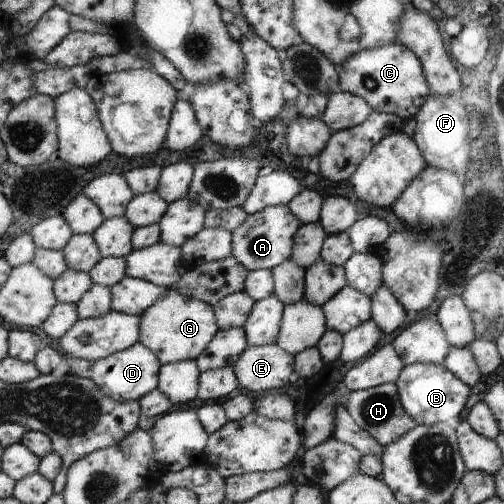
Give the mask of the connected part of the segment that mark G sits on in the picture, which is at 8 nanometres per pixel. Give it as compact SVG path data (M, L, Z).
M176 287L158 300L143 317L141 343L157 353L164 364L199 359L221 332L214 306L184 294Z

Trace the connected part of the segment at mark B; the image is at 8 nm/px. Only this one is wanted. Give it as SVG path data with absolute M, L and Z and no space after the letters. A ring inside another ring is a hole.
M413 363L406 365L397 382L401 405L417 425L434 425L434 422L447 423L456 418L470 396L470 386L460 381L444 364Z

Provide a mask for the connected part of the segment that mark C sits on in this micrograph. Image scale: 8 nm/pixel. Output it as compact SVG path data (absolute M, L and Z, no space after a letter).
M394 42L380 48L364 50L346 60L346 63L335 65L335 69L342 91L369 101L375 111L396 114L405 121L417 118L420 108L425 106L430 96L429 84L420 58L404 44Z

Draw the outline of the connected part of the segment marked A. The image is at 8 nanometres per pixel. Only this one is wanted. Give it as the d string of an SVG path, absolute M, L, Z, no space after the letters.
M287 205L267 207L256 215L248 215L245 223L234 234L234 258L246 271L267 269L272 271L293 257L296 235L301 229L301 220Z

